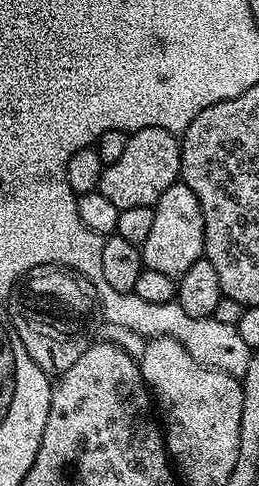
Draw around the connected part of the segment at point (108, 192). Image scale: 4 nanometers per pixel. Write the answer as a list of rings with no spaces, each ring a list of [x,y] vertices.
[[[147,127],[131,132],[127,136],[124,148],[116,155],[113,163],[109,162],[104,168],[100,178],[98,195],[101,195],[112,207],[117,207],[120,211],[136,211],[139,207],[151,209],[155,207],[158,197],[170,189],[180,179],[180,144],[181,140],[161,127]]]

